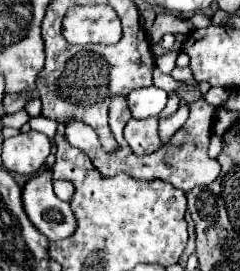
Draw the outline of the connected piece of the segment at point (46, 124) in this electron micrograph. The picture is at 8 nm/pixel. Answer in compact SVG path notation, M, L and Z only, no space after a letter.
M43 116L33 117L29 121L30 128L46 134L52 144L55 143L55 135L58 129L58 123Z

